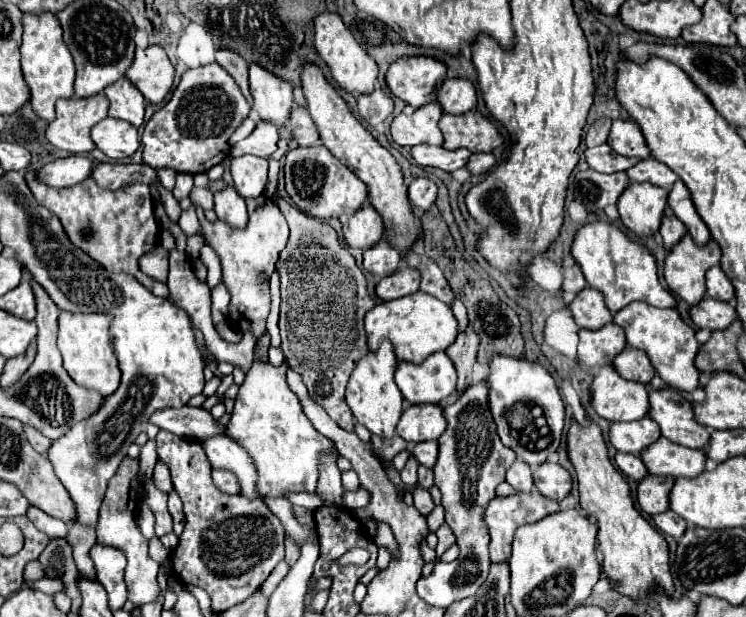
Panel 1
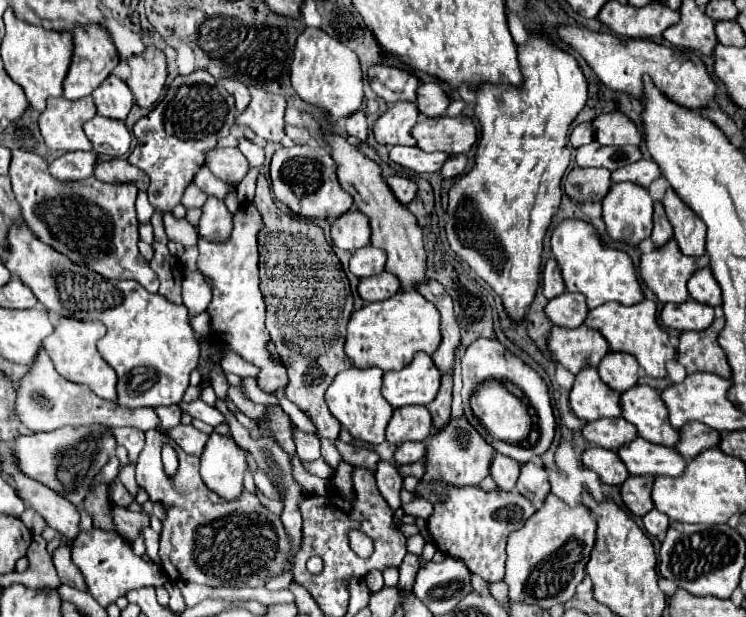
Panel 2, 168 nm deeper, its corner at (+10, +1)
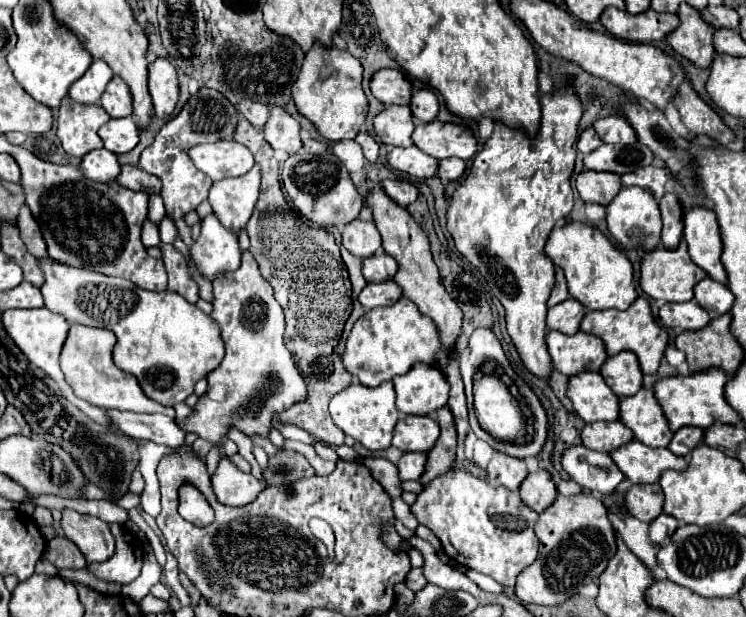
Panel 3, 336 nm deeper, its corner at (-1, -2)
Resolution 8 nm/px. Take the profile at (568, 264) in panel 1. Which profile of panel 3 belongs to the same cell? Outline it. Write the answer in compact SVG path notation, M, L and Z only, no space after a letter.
M556 267L556 283L554 283L554 289L550 293L550 299L548 299L548 307L554 307L558 305L560 301L568 299L568 289L566 289L566 281L564 281L564 273Z

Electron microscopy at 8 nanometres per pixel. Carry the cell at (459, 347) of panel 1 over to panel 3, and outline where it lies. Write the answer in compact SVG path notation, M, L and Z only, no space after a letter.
M442 407L436 411L434 417L442 429L442 435L440 435L438 443L434 445L434 449L428 453L426 471L420 477L422 487L426 487L432 479L448 473L456 461L456 427L454 427L452 413L450 413L450 409Z

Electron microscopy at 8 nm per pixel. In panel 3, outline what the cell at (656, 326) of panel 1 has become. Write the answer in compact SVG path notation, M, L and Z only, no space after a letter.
M638 297L626 311L616 311L616 309L588 311L580 323L580 331L600 337L604 341L608 355L616 355L622 349L634 351L640 361L640 369L644 369L642 373L656 373L658 371L660 359L664 357L664 349L668 343L666 329L654 321L654 317L650 313L650 305L644 297Z

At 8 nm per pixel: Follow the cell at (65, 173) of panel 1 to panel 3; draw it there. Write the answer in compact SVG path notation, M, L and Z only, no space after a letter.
M96 149L90 151L88 155L84 155L80 169L84 171L84 175L92 181L114 181L120 173L120 163L116 153L108 151L108 149Z

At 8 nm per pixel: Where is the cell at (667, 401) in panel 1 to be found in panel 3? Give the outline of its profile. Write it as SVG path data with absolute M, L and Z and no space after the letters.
M640 389L632 397L620 397L620 421L648 447L668 447L672 431L652 391Z

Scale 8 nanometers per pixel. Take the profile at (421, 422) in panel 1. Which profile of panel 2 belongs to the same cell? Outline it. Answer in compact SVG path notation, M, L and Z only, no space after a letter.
M425 406L395 408L391 422L387 424L387 442L403 444L407 440L425 440L431 434L433 420Z

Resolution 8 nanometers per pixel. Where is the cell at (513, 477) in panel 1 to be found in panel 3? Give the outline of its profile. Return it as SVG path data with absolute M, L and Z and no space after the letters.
M496 451L494 457L490 459L490 463L486 465L486 473L488 473L490 481L494 481L498 485L504 485L510 491L518 491L520 483L528 475L528 469L526 469L524 459L508 457L508 455Z

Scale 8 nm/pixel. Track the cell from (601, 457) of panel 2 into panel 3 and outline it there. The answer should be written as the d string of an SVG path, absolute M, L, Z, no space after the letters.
M584 445L568 447L562 453L562 469L586 491L596 495L612 495L624 475L608 453L586 449Z

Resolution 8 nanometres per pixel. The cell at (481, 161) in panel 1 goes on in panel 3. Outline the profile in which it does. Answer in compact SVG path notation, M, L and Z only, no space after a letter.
M442 159L442 161L438 163L436 175L438 175L444 183L448 183L448 181L460 179L462 173L464 173L464 169L466 169L466 163L464 163L462 159Z

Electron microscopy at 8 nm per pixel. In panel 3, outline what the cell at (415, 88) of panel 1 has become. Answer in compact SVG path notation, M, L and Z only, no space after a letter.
M380 69L380 73L374 73L370 79L370 91L386 107L408 105L412 97L412 83L402 71Z

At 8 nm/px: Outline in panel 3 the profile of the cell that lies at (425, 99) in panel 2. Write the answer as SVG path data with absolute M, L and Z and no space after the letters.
M418 89L414 91L412 95L412 101L410 101L410 109L412 109L412 115L420 121L432 121L436 119L438 115L438 99L434 95L434 91L430 89Z

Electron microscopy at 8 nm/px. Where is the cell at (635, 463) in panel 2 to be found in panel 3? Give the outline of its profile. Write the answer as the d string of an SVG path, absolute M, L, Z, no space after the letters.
M630 441L628 445L610 453L616 467L632 483L656 483L666 469L684 471L688 465L684 457L674 455L668 449L652 449L640 441Z

